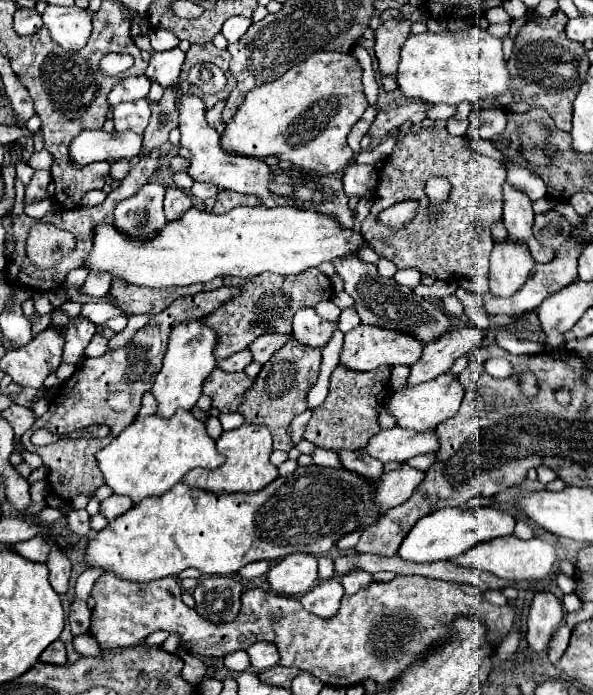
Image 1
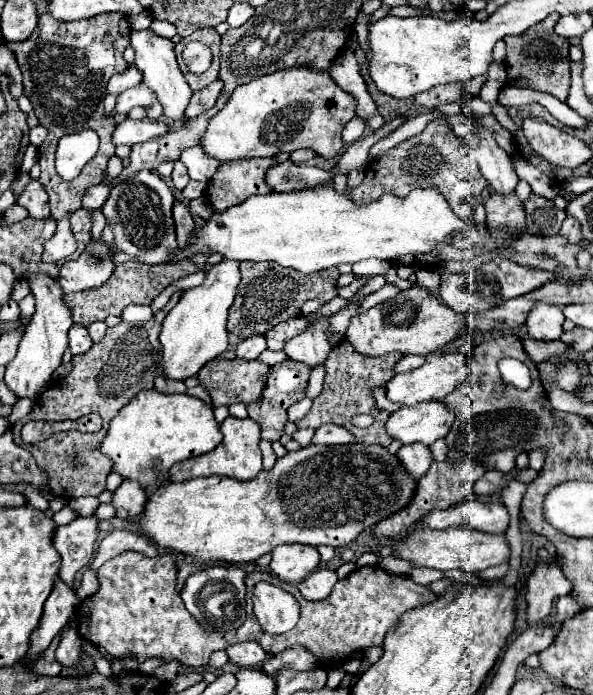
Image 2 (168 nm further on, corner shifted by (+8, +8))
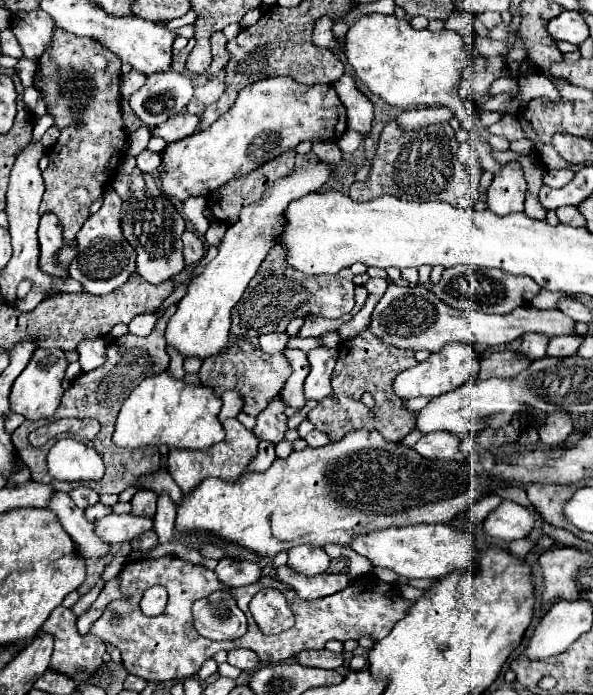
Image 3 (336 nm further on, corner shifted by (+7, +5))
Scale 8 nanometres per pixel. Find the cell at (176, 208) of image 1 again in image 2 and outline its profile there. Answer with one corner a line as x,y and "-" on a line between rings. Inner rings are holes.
174,203
174,223
176,223
176,235
178,235
178,245
180,247
186,247
188,245
188,239
194,231
194,219
192,219
192,213
186,205
182,203

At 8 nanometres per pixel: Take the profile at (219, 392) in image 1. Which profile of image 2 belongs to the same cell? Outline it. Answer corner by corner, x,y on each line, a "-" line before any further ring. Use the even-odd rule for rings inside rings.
218,357
218,359
208,361
198,371
198,379
200,379
200,385
210,389
214,407
232,405
232,403
250,405
262,397
262,389
266,387
268,371
270,371
270,365
266,365
262,361
246,361
246,359
238,359
238,357
236,359
220,359

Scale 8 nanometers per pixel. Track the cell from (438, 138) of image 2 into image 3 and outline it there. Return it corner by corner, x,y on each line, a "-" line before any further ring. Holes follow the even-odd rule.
389,122
379,138
379,148
375,152
371,174
365,182
353,182
349,188
349,196
357,202
367,202
383,194
397,196
399,200
423,202
423,200
441,200
459,208
473,208
479,198
479,178
481,172
477,166
463,166
457,160
457,140
455,130
449,122
433,124
427,128
419,128
415,132
403,132
395,122

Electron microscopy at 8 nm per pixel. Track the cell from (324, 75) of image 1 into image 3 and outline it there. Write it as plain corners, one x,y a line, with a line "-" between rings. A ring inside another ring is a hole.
265,78
261,82
255,82
241,90
235,104
229,112
225,112
219,120
215,120
205,132
191,134
189,138
171,142
163,154
161,154
161,190
169,196
175,196
179,200
185,200
187,196
207,196
211,190
225,184
229,178
245,176
251,170
259,168
261,164
277,158
279,154
293,150
299,142
335,142
343,132
347,130
347,108
335,94
333,86
315,84
305,86
295,82
293,78

